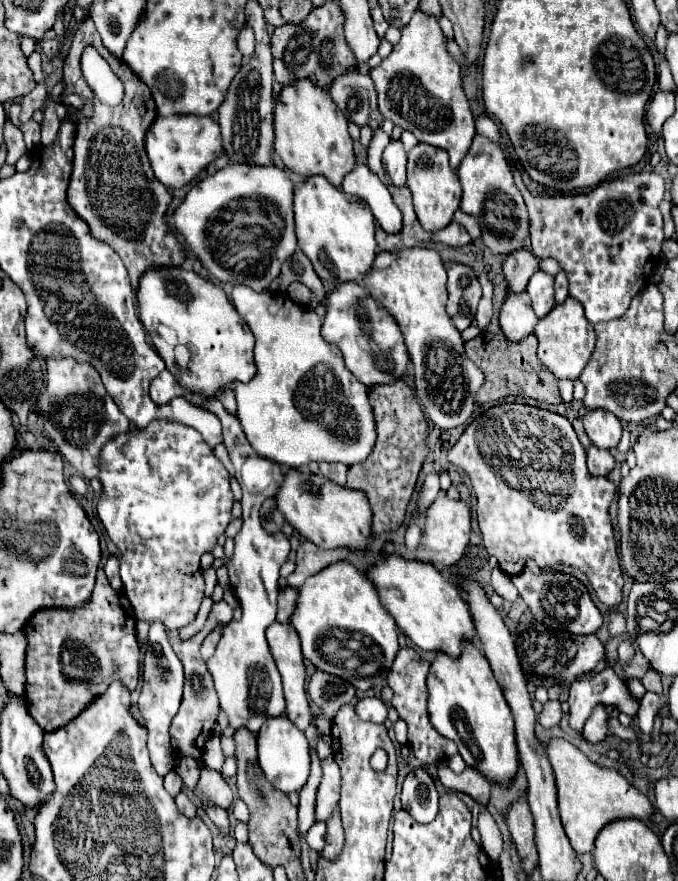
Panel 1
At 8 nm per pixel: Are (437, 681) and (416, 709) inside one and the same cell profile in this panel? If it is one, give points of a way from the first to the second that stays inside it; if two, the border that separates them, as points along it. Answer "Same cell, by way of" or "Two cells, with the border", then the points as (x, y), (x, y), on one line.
Two cells, with the border (431, 658), (427, 677), (427, 709), (430, 720), (432, 726), (440, 734), (456, 743), (457, 752)

